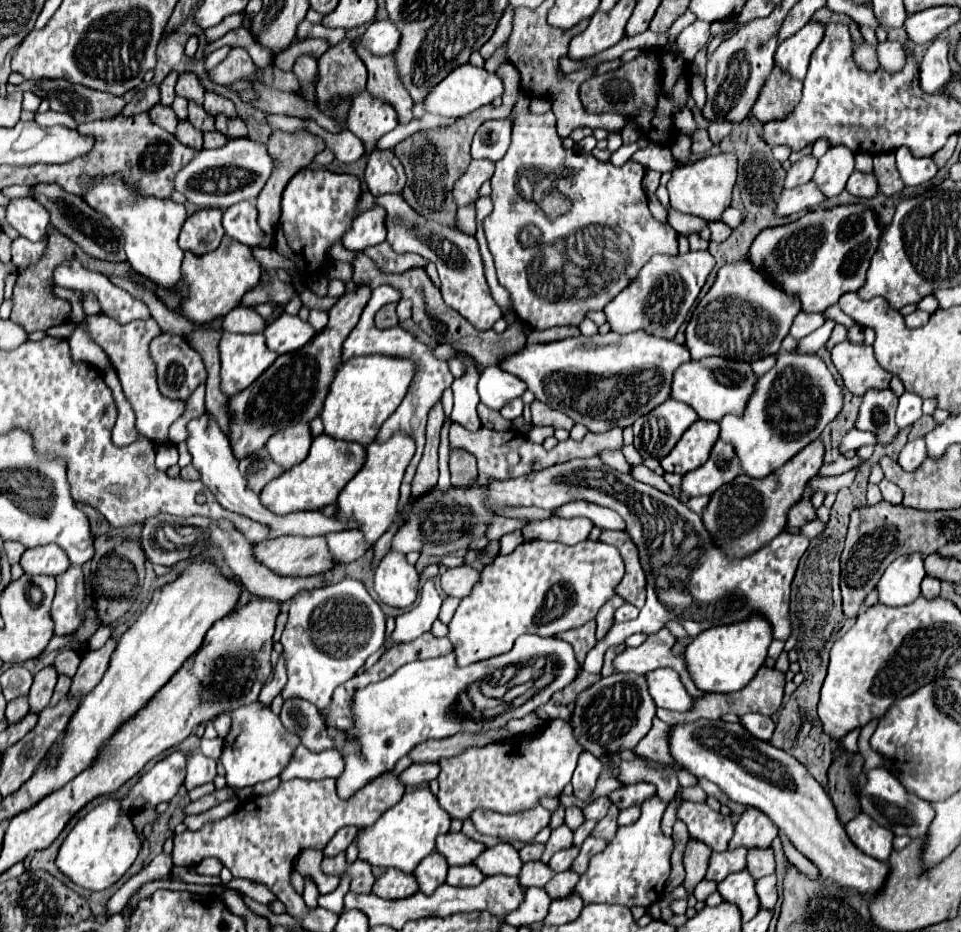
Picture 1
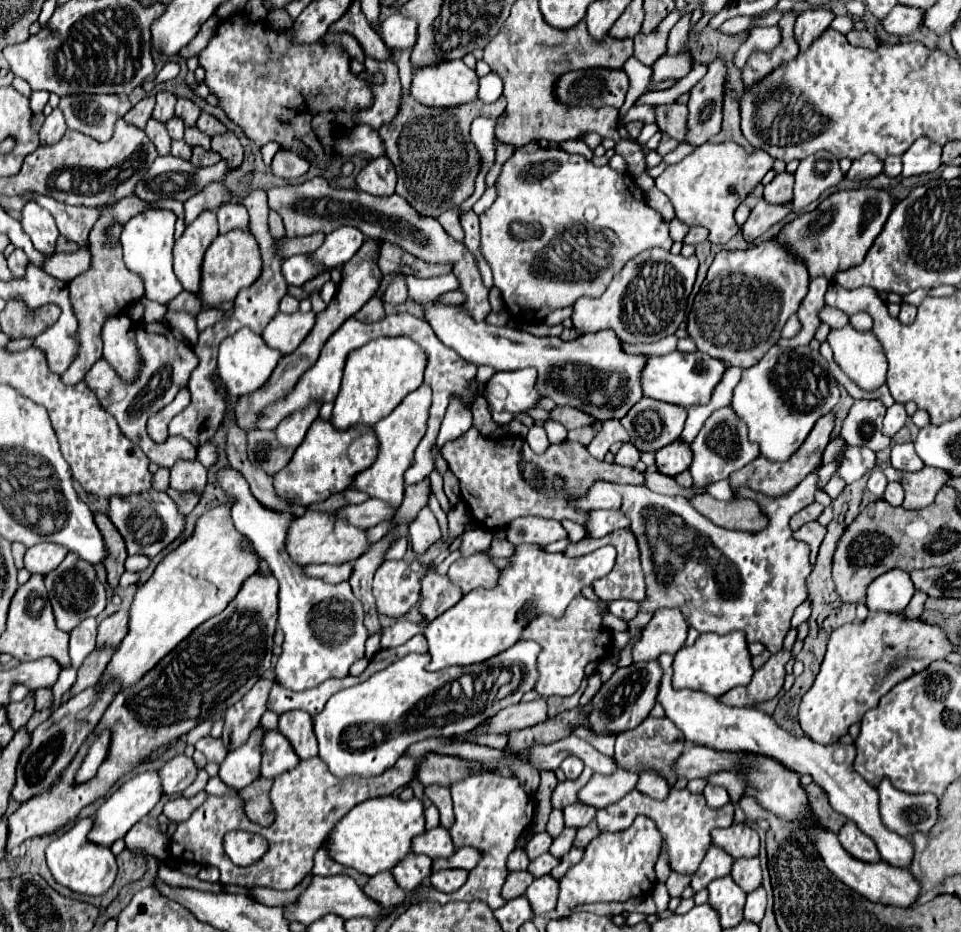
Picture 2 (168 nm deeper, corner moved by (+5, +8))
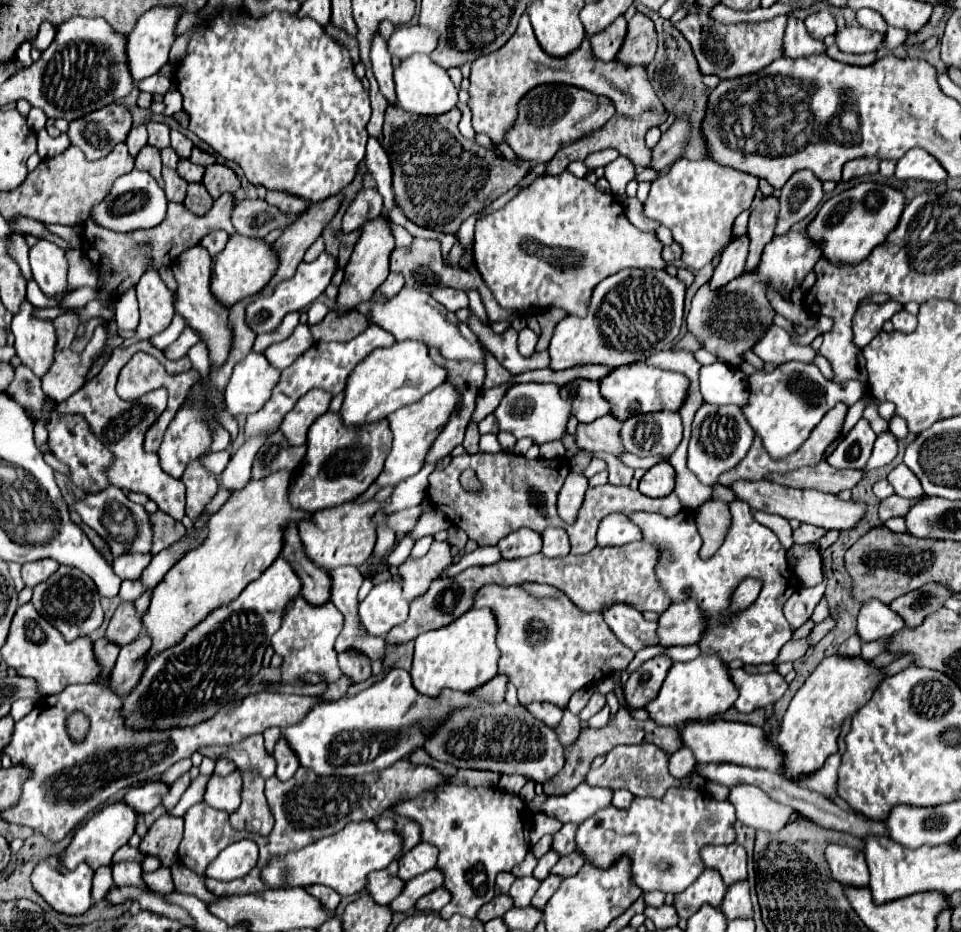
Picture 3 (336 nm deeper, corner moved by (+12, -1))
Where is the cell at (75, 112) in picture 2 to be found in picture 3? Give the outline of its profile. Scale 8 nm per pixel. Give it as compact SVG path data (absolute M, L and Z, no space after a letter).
M108 105L86 117L68 123L70 143L80 147L90 161L102 159L110 149L124 141L132 129L132 117L126 105Z

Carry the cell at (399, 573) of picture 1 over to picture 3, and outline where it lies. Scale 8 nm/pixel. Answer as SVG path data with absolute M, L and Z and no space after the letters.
M382 581L372 587L368 597L358 607L360 621L370 635L386 637L386 633L406 621L408 601L402 595L398 581Z

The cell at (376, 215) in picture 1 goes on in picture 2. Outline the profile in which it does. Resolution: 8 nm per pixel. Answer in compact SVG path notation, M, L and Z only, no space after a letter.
M343 226L327 234L325 242L315 252L291 256L283 262L283 276L287 284L301 288L309 280L343 266L355 256L363 240L365 236L361 230L351 230L351 226Z

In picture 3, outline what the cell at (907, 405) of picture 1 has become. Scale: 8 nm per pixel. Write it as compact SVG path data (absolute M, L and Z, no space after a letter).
M884 431L876 437L874 443L874 451L872 457L868 461L868 469L876 469L876 467L884 467L886 463L890 463L896 457L898 451L898 439L894 437L894 433Z

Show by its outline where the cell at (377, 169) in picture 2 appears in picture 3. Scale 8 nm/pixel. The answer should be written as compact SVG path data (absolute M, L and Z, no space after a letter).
M376 187L360 189L342 217L342 229L354 231L354 229L362 227L366 221L376 219L382 213L382 209L384 209L384 199L376 191Z

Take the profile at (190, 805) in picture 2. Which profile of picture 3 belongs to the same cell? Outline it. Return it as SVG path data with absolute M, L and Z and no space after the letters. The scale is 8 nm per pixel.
M164 813L154 825L148 829L146 837L140 843L140 851L146 855L154 855L162 861L164 867L170 867L176 861L176 849L182 839L182 817L174 817Z

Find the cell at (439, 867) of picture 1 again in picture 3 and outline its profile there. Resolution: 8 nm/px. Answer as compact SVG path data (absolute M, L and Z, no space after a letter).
M394 861L384 871L374 871L372 875L368 875L366 891L374 897L376 903L388 905L392 899L396 899L402 893L404 885L406 883L398 879L398 863Z

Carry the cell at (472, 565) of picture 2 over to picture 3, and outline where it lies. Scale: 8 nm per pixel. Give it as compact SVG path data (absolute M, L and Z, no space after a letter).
M496 583L484 585L474 595L474 605L488 605L500 623L498 631L498 649L502 657L498 661L498 673L506 673L518 689L518 699L522 705L532 701L548 701L558 707L566 707L572 693L584 685L596 683L598 679L608 677L612 671L624 671L634 659L634 651L626 649L610 627L604 623L600 613L584 613L568 597L534 597L522 587L504 587Z

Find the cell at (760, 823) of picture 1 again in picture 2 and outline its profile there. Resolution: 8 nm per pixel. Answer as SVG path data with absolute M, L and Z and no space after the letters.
M733 824L723 830L713 830L711 842L723 848L735 860L753 858L759 852L759 836L745 824Z

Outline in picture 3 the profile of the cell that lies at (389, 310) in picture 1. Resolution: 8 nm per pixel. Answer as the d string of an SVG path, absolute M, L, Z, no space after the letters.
M330 311L320 323L310 325L310 331L314 341L348 341L362 333L368 325L368 319L358 311L350 311L342 317Z

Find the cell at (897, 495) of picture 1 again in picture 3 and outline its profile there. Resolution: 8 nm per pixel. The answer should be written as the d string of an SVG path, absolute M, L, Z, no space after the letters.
M890 495L888 499L882 499L880 501L880 509L878 509L878 515L880 515L880 521L888 521L890 517L898 517L898 515L906 515L908 509L910 509L910 501L900 497L900 495Z

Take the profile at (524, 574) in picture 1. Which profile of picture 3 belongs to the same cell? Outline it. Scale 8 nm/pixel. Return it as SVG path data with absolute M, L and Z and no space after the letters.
M468 609L464 615L452 621L452 625L444 625L440 629L432 629L428 633L418 635L416 647L414 647L414 663L410 669L412 675L412 685L416 691L426 693L436 697L444 687L458 689L458 691L472 691L478 685L490 681L498 673L498 659L500 659L500 649L496 645L496 635L498 635L498 623L496 617L492 615L490 609Z

